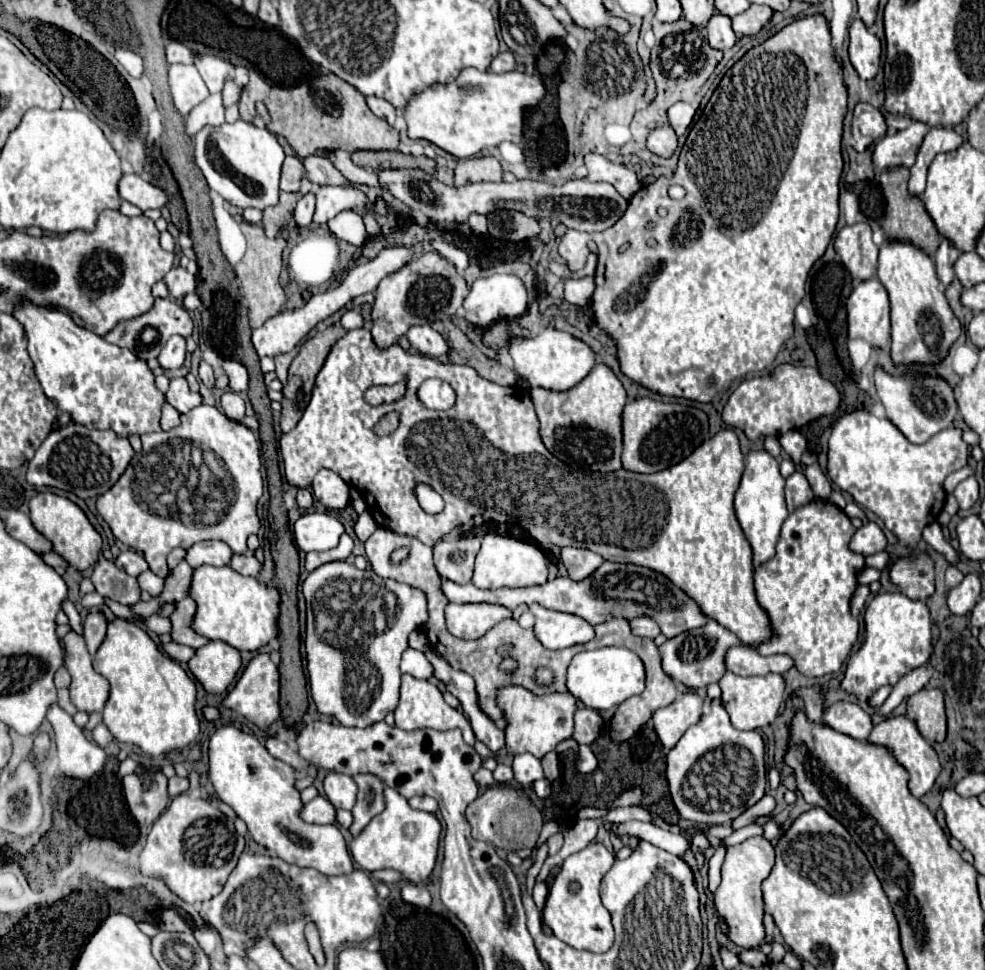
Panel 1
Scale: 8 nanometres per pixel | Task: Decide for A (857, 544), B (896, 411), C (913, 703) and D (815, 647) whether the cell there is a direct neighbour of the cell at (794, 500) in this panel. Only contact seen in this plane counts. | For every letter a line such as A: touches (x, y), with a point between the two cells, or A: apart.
A: apart
B: apart
C: apart
D: touches (802, 506)

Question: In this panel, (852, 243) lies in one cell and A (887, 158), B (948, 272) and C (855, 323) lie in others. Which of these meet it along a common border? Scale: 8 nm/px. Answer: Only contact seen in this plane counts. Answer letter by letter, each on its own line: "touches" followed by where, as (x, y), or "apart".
A: apart
B: apart
C: touches (866, 279)

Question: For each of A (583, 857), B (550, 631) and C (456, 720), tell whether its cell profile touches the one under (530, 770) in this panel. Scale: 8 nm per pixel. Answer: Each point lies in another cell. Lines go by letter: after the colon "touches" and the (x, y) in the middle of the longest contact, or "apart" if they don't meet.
A: apart
B: apart
C: apart

